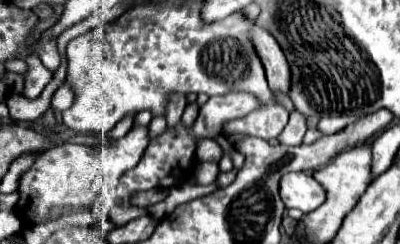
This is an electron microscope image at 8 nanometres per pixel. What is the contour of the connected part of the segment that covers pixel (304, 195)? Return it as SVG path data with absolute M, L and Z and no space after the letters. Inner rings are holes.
M286 173L280 181L280 197L286 209L300 209L302 213L312 213L318 209L326 193L322 185L308 173Z

